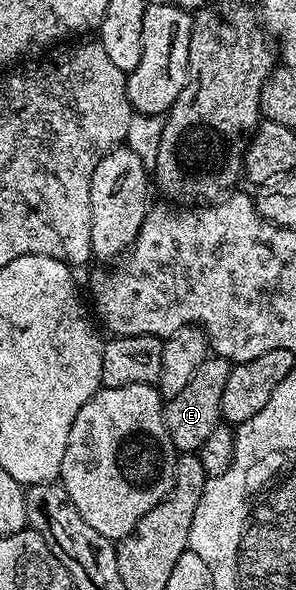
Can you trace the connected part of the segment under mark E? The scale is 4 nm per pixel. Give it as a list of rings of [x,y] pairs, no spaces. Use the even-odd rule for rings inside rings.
[[[209,355],[194,371],[194,379],[178,391],[178,395],[167,398],[164,401],[164,422],[166,431],[174,446],[180,453],[196,453],[212,437],[212,432],[216,429],[216,424],[221,424],[220,404],[222,403],[222,391],[226,387],[226,379],[230,379],[230,371],[233,362],[225,357]]]

